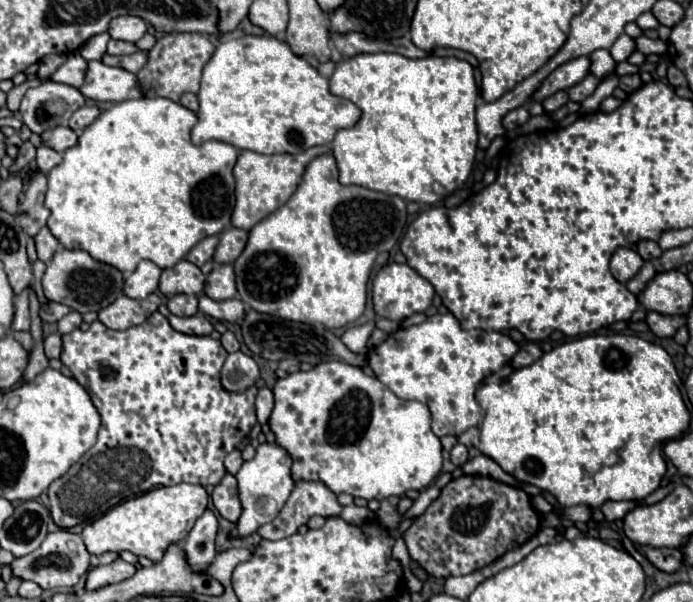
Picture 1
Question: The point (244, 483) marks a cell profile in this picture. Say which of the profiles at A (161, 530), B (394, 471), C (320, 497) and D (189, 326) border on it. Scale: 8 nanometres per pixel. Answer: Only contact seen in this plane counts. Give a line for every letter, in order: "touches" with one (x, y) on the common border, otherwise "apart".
A: apart
B: touches (291, 460)
C: touches (279, 510)
D: apart

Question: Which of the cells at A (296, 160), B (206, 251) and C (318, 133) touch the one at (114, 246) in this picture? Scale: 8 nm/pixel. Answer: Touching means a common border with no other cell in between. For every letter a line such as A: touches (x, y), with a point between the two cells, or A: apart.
A: touches (234, 187)
B: touches (199, 241)
C: touches (209, 140)

